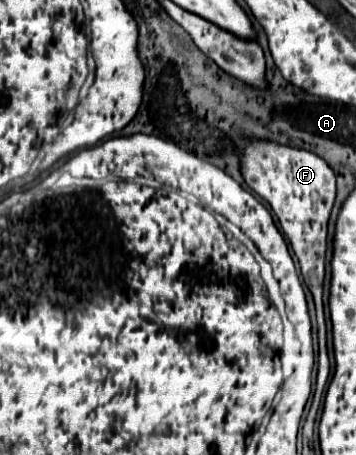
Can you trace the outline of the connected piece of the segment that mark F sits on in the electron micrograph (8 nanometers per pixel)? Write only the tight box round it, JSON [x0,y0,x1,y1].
[241,143,335,439]

